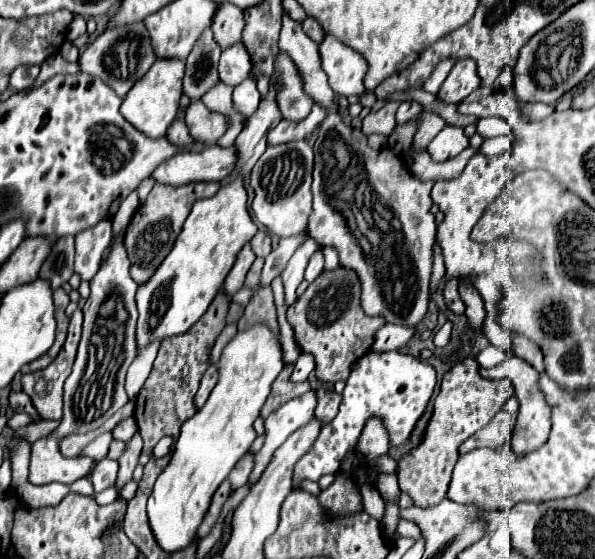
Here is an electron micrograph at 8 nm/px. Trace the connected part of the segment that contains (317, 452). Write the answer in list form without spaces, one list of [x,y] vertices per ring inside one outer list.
[[[369,351],[365,357],[361,357],[355,363],[355,369],[347,379],[337,417],[321,429],[315,447],[311,447],[311,451],[297,461],[293,487],[299,487],[299,481],[305,477],[317,481],[325,473],[331,475],[337,473],[341,459],[349,449],[357,445],[365,421],[373,415],[385,421],[391,443],[401,445],[413,431],[417,419],[423,415],[433,395],[433,389],[435,389],[435,369],[431,365],[421,363],[413,355],[405,355],[399,351],[385,351],[385,353]]]

